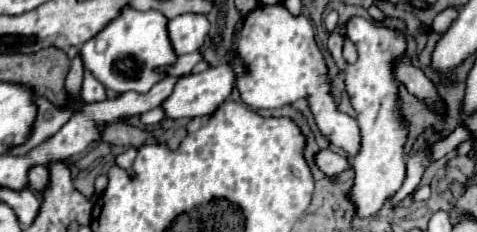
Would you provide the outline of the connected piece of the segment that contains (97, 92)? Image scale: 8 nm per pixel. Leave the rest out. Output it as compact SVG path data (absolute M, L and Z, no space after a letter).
M86 72L86 74L84 74L84 82L82 82L82 92L80 92L80 96L82 96L82 100L88 102L88 104L92 104L92 102L102 102L102 100L106 100L106 88L104 88L90 72Z

